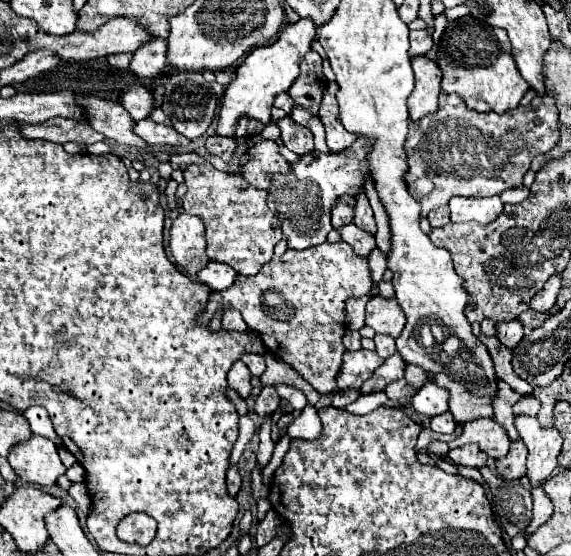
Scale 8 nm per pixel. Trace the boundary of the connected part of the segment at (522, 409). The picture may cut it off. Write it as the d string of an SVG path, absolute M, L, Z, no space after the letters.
M525 395L521 397L515 405L513 405L513 415L529 415L529 417L535 417L541 409L541 403L539 399L535 399L533 395Z

